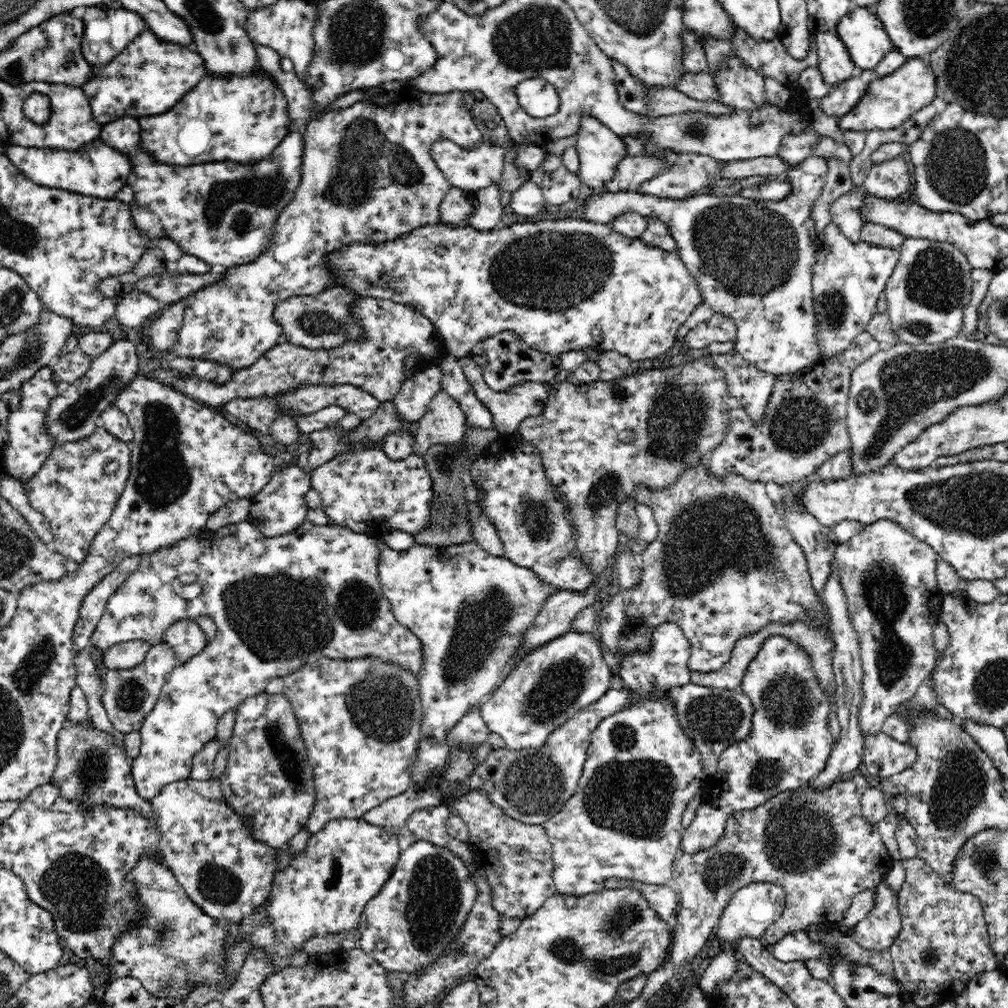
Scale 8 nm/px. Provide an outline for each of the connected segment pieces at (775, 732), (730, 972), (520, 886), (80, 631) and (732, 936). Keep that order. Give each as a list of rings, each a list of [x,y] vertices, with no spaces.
[[[774,634],[763,642],[759,652],[748,664],[739,686],[739,690],[748,695],[754,707],[751,735],[724,750],[716,772],[706,778],[703,789],[706,796],[702,796],[694,820],[682,833],[680,852],[695,854],[710,849],[723,836],[726,818],[744,810],[755,809],[785,791],[808,786],[824,770],[836,741],[828,725],[834,704],[823,688],[817,679],[811,657],[804,648],[781,634]]]
[[[734,950],[714,956],[699,979],[698,986],[702,992],[711,993],[713,987],[731,979],[737,973],[738,962],[744,962],[744,959]]]
[[[470,789],[461,797],[454,797],[445,802],[449,814],[458,816],[468,825],[468,846],[471,847],[475,867],[486,871],[486,878],[491,884],[492,904],[501,916],[525,918],[535,913],[547,898],[556,894],[553,881],[554,864],[552,843],[542,824],[524,824],[509,817],[499,806],[492,805],[488,794],[479,789]]]
[[[132,555],[124,558],[110,574],[100,578],[98,582],[86,594],[82,604],[80,604],[79,620],[76,621],[72,642],[73,652],[78,654],[84,650],[89,650],[91,638],[96,630],[101,616],[106,610],[109,598],[121,587],[126,577],[134,572],[142,556]]]
[[[754,882],[737,890],[730,899],[728,906],[724,909],[719,920],[717,937],[720,940],[732,940],[732,942],[751,936],[760,938],[765,930],[780,918],[785,908],[785,892],[781,886],[771,882]]]

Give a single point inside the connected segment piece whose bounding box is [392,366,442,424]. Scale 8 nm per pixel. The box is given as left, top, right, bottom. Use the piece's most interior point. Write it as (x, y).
(411, 402)

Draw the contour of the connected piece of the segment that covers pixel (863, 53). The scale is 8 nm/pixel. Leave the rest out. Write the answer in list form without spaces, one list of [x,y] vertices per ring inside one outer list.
[[[852,7],[838,20],[835,31],[858,71],[874,70],[894,48],[887,30],[873,9]]]

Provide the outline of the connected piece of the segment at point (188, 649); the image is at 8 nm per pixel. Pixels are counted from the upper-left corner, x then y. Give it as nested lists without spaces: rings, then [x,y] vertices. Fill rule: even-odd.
[[[192,619],[172,623],[163,635],[163,642],[172,646],[180,664],[200,654],[209,641],[199,623]]]

